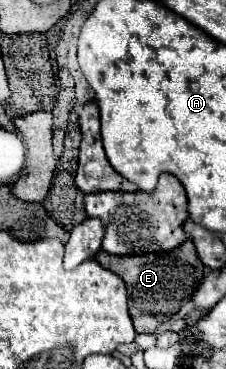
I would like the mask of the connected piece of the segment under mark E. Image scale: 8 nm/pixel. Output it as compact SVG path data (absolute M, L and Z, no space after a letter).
M187 239L173 251L149 255L109 255L105 251L95 257L105 269L119 275L127 285L129 313L137 333L155 333L163 323L183 317L193 309L193 293L203 279L203 263L195 253L195 245Z

